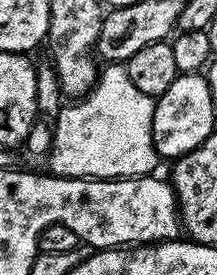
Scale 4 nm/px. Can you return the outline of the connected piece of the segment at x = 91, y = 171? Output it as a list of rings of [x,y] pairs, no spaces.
[[[111,62],[98,73],[94,88],[82,98],[68,103],[54,121],[54,140],[45,160],[50,175],[72,176],[78,180],[118,180],[128,176],[146,176],[154,173],[157,153],[153,142],[153,110],[155,100],[141,94],[133,82],[129,82],[126,67],[119,62]]]

